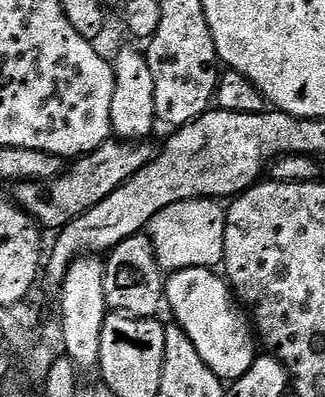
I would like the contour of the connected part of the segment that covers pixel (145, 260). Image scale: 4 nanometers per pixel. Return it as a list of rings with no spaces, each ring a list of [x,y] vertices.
[[[150,234],[129,237],[106,252],[103,272],[105,301],[112,312],[131,315],[134,319],[150,319],[160,314],[159,306],[162,308],[165,303],[165,275],[155,259]]]

